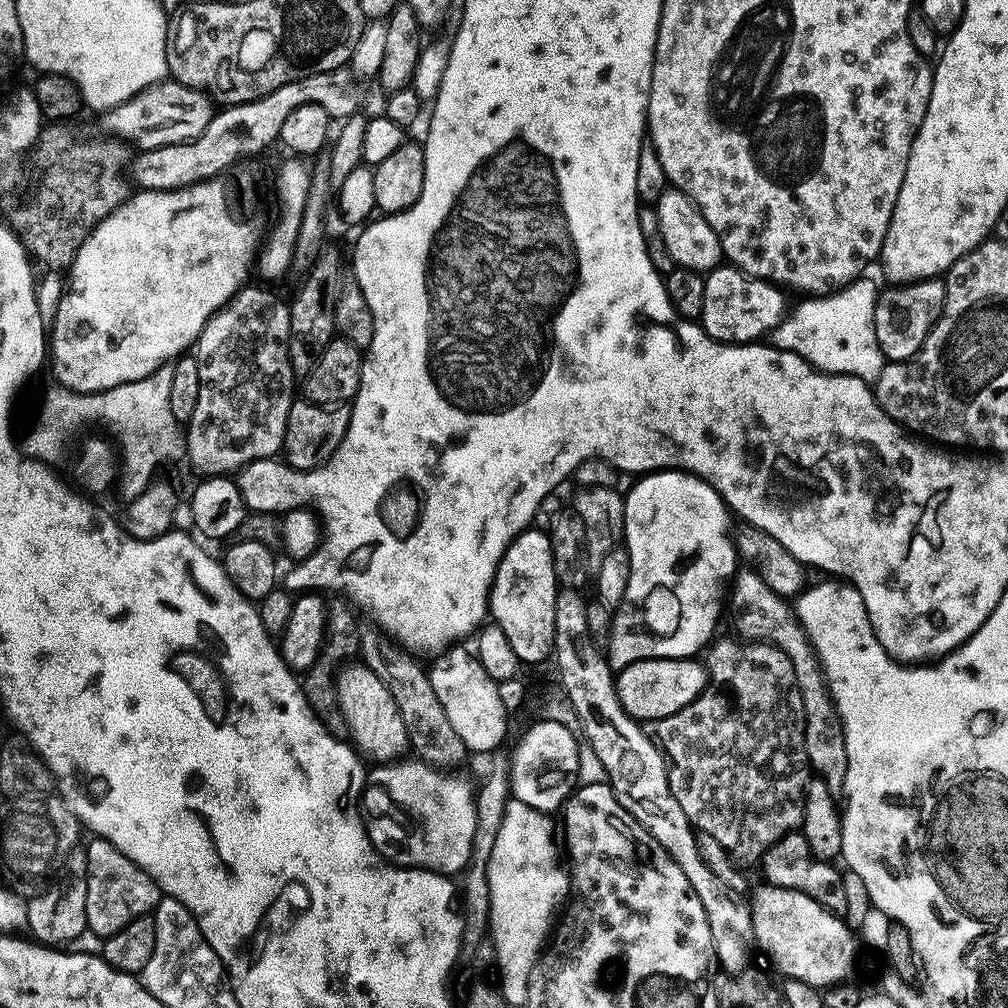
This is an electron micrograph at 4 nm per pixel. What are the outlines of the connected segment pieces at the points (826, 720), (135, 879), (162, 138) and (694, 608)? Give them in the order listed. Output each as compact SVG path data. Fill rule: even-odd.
M787 604L784 608L728 608L732 630L741 641L751 643L768 643L782 650L791 665L794 666L796 689L802 698L804 714L804 745L811 769L827 784L827 789L843 789L846 766L844 727L839 712L829 694L828 680L817 657L816 649L804 630L804 625L795 614L795 609ZM740 616L740 620L731 620Z
M92 838L86 847L88 877L86 878L86 922L92 920L87 931L102 937L118 934L122 926L134 922L134 918L155 913L162 895L160 887L122 850L110 846L110 842Z
M171 78L159 84L152 84L132 99L103 113L107 131L125 142L131 142L140 150L187 144L190 140L196 140L202 130L206 130L213 115L213 101L205 96L203 91L182 86Z
M679 470L649 472L637 480L640 481L624 496L622 544L628 551L630 574L624 596L626 606L619 607L622 614L614 614L618 622L612 622L612 630L624 630L608 638L608 642L614 642L614 652L606 652L608 665L613 670L639 660L687 660L695 657L699 648L707 649L720 620L720 607L723 609L726 604L726 589L738 571L733 517L723 498L706 481ZM650 622L656 622L656 628L640 628L644 624L650 626Z

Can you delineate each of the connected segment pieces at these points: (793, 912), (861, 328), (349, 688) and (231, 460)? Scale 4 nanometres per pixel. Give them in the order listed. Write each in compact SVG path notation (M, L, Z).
M764 882L757 890L756 897L751 897L752 921L756 935L755 947L768 955L768 960L781 972L781 977L798 982L806 982L806 986L818 989L830 988L845 983L856 964L856 940L853 929L844 923L841 917L819 905L813 898L795 889L776 888Z
M857 278L831 294L820 294L815 298L804 298L796 309L789 311L777 328L770 333L770 340L783 352L793 352L821 372L831 372L841 376L857 376L863 380L874 382L880 377L886 359L879 348L875 337L875 304L878 285L872 280Z
M363 662L352 663L341 667L336 679L340 709L348 723L351 743L365 757L373 756L376 762L395 761L392 760L395 756L402 755L404 751L408 752L410 748L407 726L403 724L402 714L382 679L372 673Z
M241 287L207 320L194 345L200 385L194 414L186 421L186 460L204 478L235 473L250 462L267 461L284 446L286 418L294 399L294 373L287 341L290 338L289 305L264 288L248 287Z

